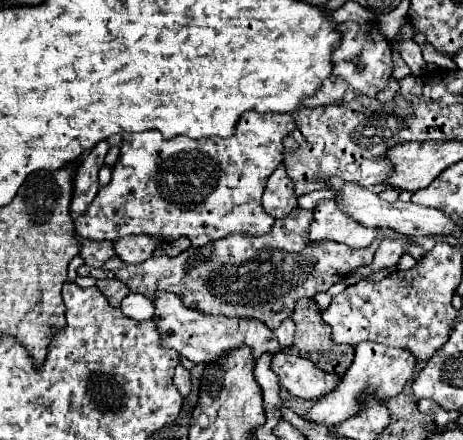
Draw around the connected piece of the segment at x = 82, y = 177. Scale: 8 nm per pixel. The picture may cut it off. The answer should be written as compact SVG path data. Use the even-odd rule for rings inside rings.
M99 142L75 168L75 178L73 178L73 198L71 198L71 218L75 220L87 206L93 202L93 198L99 192L99 182L97 174L103 166L103 158L109 150L107 142Z

